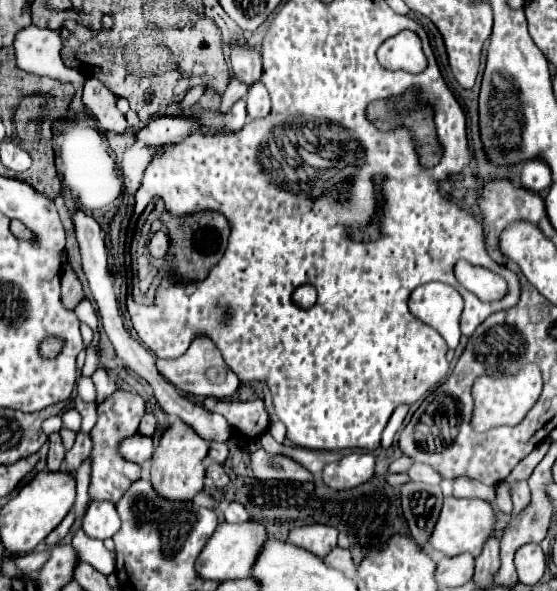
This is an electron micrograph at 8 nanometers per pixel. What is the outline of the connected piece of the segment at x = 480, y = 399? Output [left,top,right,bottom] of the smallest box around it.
[472,364,541,432]

